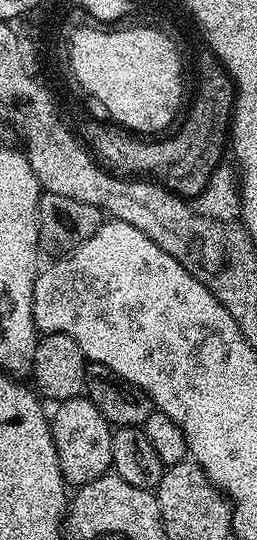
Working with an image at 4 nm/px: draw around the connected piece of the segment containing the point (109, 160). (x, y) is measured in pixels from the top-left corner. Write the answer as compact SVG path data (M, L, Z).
M205 56L201 64L204 84L201 84L198 94L192 97L191 105L194 109L192 119L176 140L161 145L145 145L139 144L132 133L124 128L116 130L104 126L91 126L89 136L83 142L85 148L89 149L98 161L103 160L101 162L108 169L122 177L148 178L160 184L162 188L176 192L182 198L200 196L210 180L214 179L216 172L213 171L216 170L221 155L224 152L226 155L235 103L233 80L222 68L221 61L216 56L213 58Z

